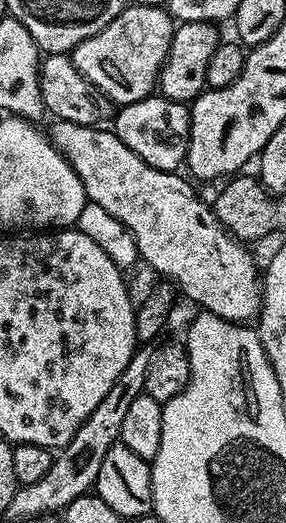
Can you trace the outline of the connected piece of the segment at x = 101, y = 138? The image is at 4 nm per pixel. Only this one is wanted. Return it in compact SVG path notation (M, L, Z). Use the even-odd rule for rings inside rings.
M53 120L52 133L50 129L50 140L56 149L62 154L63 157L68 160L70 167L74 167L74 171L78 175L78 179L82 179L82 187L84 188L85 198L89 202L98 204L104 211L108 211L114 219L118 219L118 222L124 224L126 228L133 235L134 243L137 245L137 251L139 253L139 260L148 264L150 268L156 273L161 273L161 278L167 279L177 290L180 289L193 301L194 304L200 305L199 307L205 313L213 313L218 315L222 319L227 321L235 321L237 323L252 323L259 318L260 306L262 304L262 273L258 268L256 270L256 261L252 258L252 253L247 244L233 237L231 233L225 229L224 224L221 223L216 217L215 208L211 204L208 205L199 197L198 194L192 190L193 182L191 180L183 181L180 178L179 172L167 173L161 169L155 169L150 167L150 163L146 163L142 159L138 159L138 155L134 155L134 151L130 151L130 147L126 147L126 143L122 143L122 139L118 139L115 132L104 130L104 127L97 127L95 125L79 125L78 123L70 123L69 121L57 121Z

